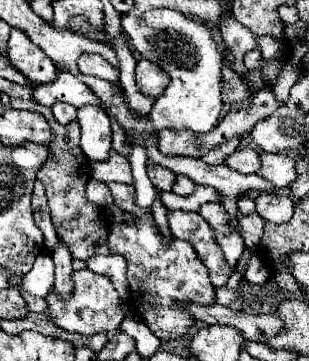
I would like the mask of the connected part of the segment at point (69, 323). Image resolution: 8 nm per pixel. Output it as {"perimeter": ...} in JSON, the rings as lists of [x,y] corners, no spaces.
{"perimeter":[[[82,269],[82,271],[74,271],[72,279],[74,279],[74,297],[70,301],[62,301],[54,293],[48,293],[46,301],[48,301],[50,309],[48,309],[46,315],[56,325],[60,325],[62,329],[74,331],[74,333],[80,333],[80,335],[94,335],[94,333],[100,333],[100,331],[114,333],[124,319],[124,311],[122,311],[124,301],[118,297],[110,277],[94,273],[90,269]]]}

